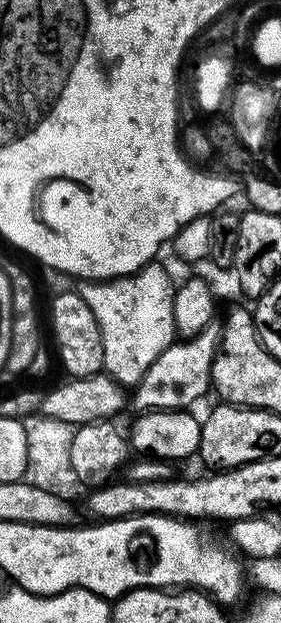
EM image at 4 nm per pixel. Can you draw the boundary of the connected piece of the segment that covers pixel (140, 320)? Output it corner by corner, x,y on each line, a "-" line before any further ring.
160,261
122,278
84,281
76,289
98,322
103,341
103,370
124,387
136,386
154,360
173,343
175,282

